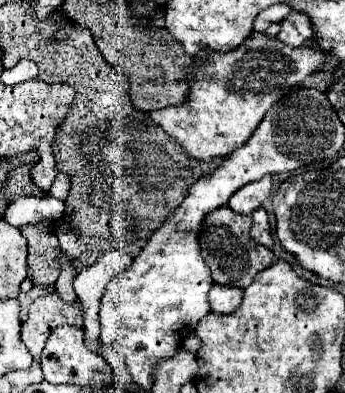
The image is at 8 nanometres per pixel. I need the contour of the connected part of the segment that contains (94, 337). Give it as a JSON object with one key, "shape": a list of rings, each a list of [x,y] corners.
{"shape":[[[109,250],[105,254],[99,256],[99,260],[89,266],[87,270],[83,270],[75,280],[73,280],[73,288],[79,296],[79,300],[85,306],[85,344],[87,348],[91,348],[91,352],[99,354],[99,300],[101,294],[105,290],[105,286],[109,284],[109,280],[119,274],[121,270],[125,270],[129,264],[133,262],[133,258],[129,254],[121,254],[121,250]]]}

